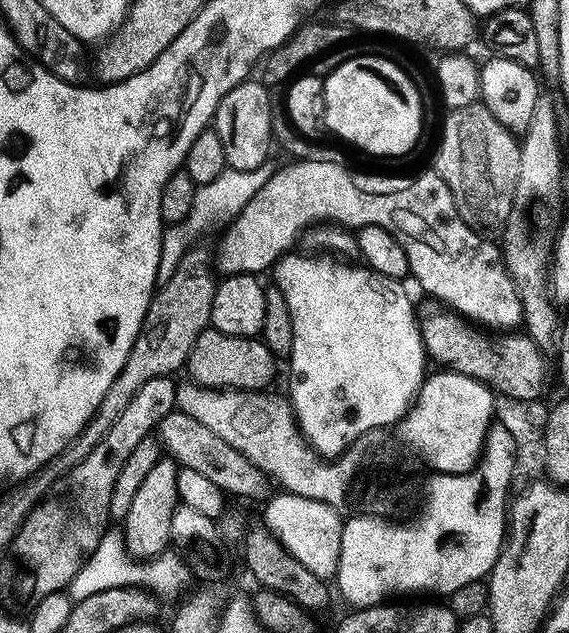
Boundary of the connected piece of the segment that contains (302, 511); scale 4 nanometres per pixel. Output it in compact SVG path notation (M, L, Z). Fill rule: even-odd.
M279 492L265 502L265 528L278 538L279 543L292 556L312 572L323 579L330 579L338 572L340 559L340 539L342 538L343 518L338 518L339 510L322 501L304 498L290 492Z

